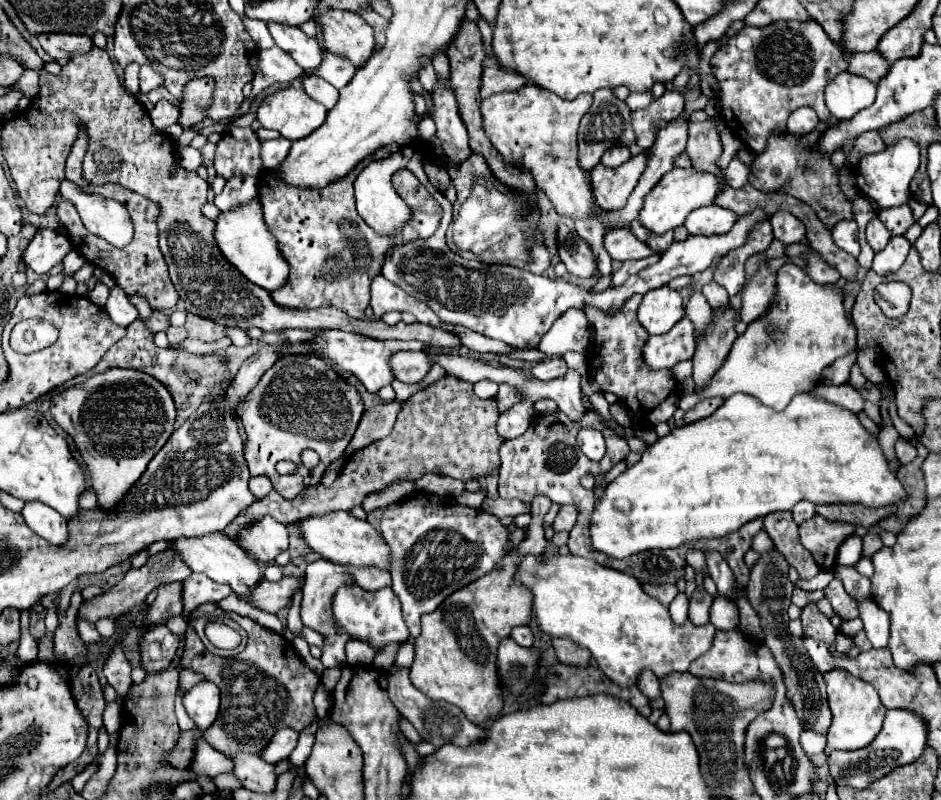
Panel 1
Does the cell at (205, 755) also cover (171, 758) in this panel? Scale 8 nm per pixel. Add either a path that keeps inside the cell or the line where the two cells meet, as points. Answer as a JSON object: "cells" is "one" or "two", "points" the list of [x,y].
{"cells":"two","points":[[186,771],[186,769],[189,767],[189,762],[193,759],[193,740],[196,740],[196,737],[199,734]]}

